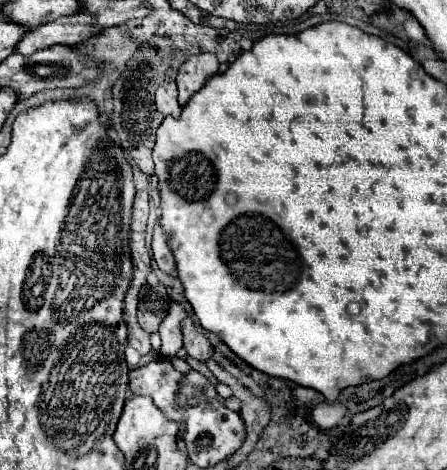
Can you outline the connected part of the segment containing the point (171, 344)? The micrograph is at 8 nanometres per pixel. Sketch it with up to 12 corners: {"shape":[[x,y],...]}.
{"shape":[[172,304],[160,324],[162,356],[172,358],[182,348],[180,322],[186,312]]}

